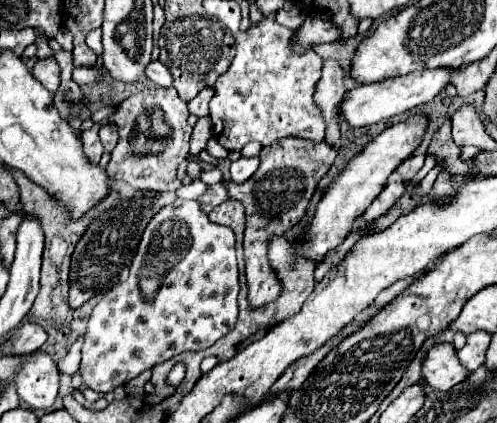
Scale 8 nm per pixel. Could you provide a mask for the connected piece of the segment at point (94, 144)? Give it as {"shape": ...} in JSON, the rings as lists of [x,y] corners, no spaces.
{"shape":[[[94,124],[90,130],[84,130],[80,134],[82,144],[84,144],[84,154],[92,160],[92,164],[98,164],[100,162],[100,156],[104,152],[102,142],[100,142],[100,136],[98,136],[98,130],[100,130],[100,124]]]}

